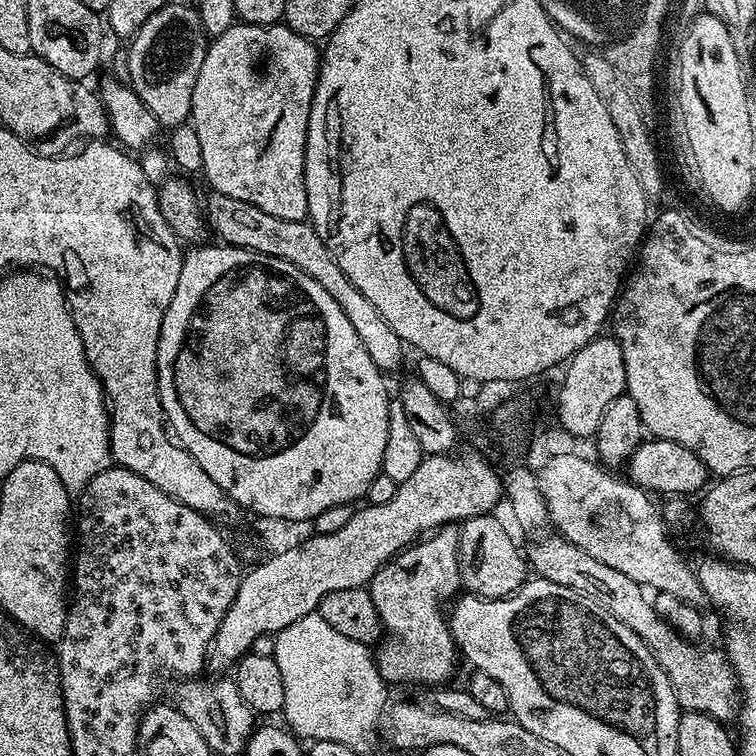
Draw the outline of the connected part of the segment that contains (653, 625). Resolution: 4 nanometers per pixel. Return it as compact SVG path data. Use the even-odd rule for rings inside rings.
M541 535L536 538L541 538L541 540L534 541L529 548L526 548L526 559L531 571L539 579L558 582L558 586L566 586L570 590L598 602L598 606L602 606L602 610L606 610L606 614L614 614L614 618L618 618L618 622L622 622L622 626L630 626L630 630L634 630L634 634L638 634L638 638L642 638L642 642L648 647L650 654L654 654L658 666L662 666L666 678L670 678L670 686L676 692L676 700L684 712L701 712L721 722L735 721L740 707L740 693L736 676L732 673L728 657L724 655L723 651L719 647L699 648L696 642L677 632L663 616L656 612L653 601L648 596L644 597L645 589L638 582L634 582L634 578L626 578L626 574L621 574L619 570L613 570L611 566L598 562L598 558L590 558L590 554L586 554L586 550L574 546L564 536L551 535Z

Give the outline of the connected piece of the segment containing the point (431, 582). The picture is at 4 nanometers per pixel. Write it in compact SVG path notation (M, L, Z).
M456 524L437 528L427 538L383 564L367 585L374 610L378 610L381 629L386 633L375 649L374 659L389 685L444 686L451 681L448 679L456 668L458 649L448 628L446 605L462 588L458 566L459 537Z

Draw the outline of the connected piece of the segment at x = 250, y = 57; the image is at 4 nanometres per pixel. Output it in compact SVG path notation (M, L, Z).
M233 23L232 27L215 37L206 50L206 58L202 58L202 70L198 70L198 82L194 82L194 98L192 99L192 114L190 123L194 130L198 130L198 139L202 145L202 176L208 179L208 188L214 192L221 192L230 198L241 202L248 202L266 214L277 218L303 220L308 214L308 195L306 194L306 138L308 137L308 123L310 110L314 102L314 90L320 73L321 49L313 41L307 40L302 34L290 30L288 25L279 24L245 24Z

